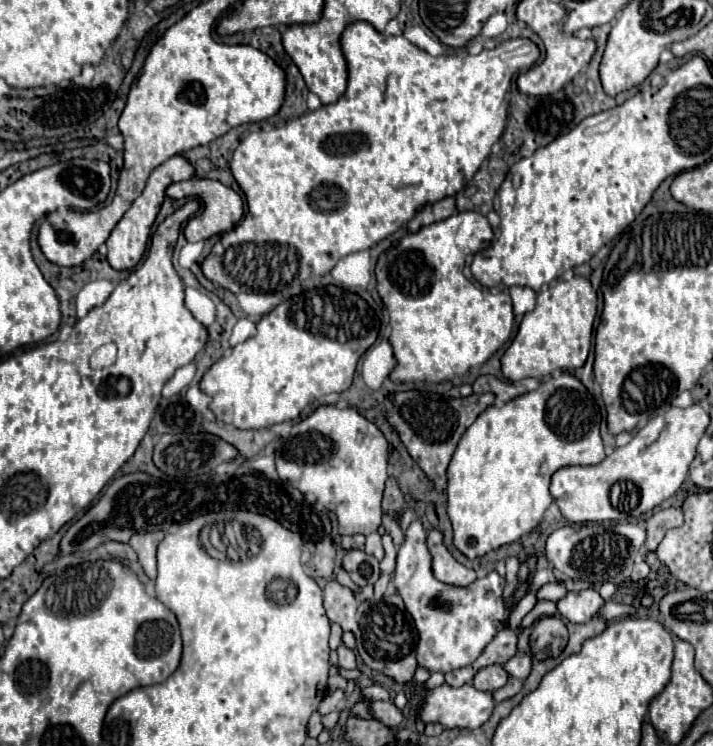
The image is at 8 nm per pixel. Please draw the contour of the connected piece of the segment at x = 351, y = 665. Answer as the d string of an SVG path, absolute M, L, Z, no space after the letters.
M343 642L337 647L337 655L339 655L339 667L341 669L355 669L355 655L351 649L347 649Z

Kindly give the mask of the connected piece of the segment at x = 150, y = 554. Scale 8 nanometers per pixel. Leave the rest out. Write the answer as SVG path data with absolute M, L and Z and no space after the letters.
M151 531L151 533L137 533L129 539L129 545L133 547L133 551L139 557L139 563L145 571L145 575L155 581L157 575L157 561L155 561L155 553L157 553L157 545L163 539L161 531Z

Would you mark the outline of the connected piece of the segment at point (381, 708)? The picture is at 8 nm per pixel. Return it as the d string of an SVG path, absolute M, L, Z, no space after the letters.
M373 701L371 713L375 719L379 719L381 723L385 723L391 729L395 729L403 721L403 713L393 705L393 701Z

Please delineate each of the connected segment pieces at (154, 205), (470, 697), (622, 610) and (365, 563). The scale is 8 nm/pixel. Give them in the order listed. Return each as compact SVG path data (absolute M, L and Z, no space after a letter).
M175 155L171 159L167 159L165 163L161 163L147 179L147 185L143 189L143 193L133 201L133 205L127 209L127 213L121 217L121 221L115 225L115 229L111 231L109 239L107 239L107 261L109 265L115 269L115 271L125 271L125 269L133 269L145 249L147 249L147 239L149 239L149 233L151 233L151 227L153 227L153 221L159 213L159 207L165 199L165 189L175 183L175 181L185 181L185 179L191 179L195 175L191 163L183 157L183 155Z
M441 685L441 687L435 687L431 691L425 691L423 687L419 687L419 695L421 695L421 699L425 699L425 707L421 711L421 719L425 723L441 723L447 729L453 729L453 727L477 729L491 717L493 707L495 707L495 701L493 701L491 693L477 691L471 685L463 685L463 687Z
M607 601L605 607L601 607L599 615L607 621L615 621L615 619L623 619L623 617L635 617L635 607L633 605L625 605L619 601Z
M353 549L343 557L343 569L349 573L355 585L367 585L375 567L379 567L379 561L359 549Z

